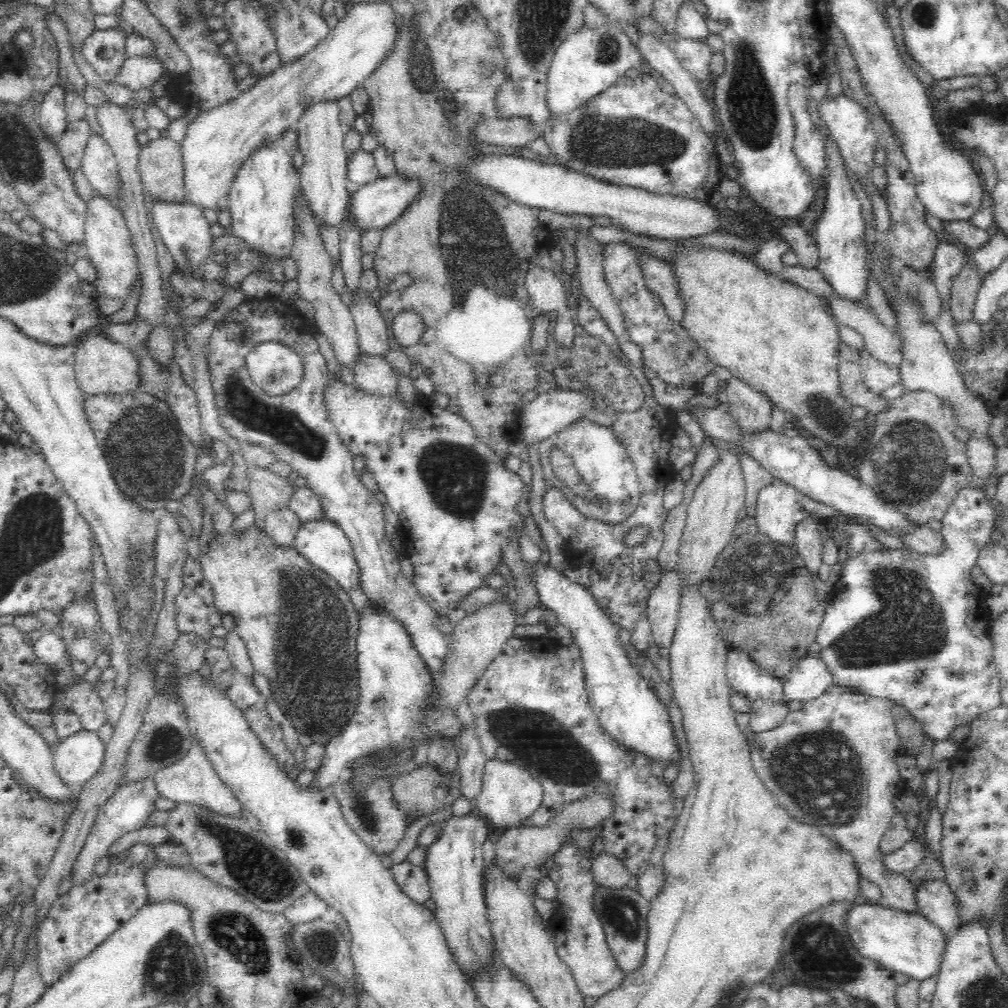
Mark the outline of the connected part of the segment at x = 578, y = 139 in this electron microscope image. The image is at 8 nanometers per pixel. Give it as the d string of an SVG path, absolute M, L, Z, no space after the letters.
M640 73L635 79L622 75L612 86L597 92L573 109L551 113L541 136L547 142L554 162L597 176L606 183L636 186L656 194L708 199L720 181L716 148L706 130L702 129L684 99L664 92L656 79L648 74Z

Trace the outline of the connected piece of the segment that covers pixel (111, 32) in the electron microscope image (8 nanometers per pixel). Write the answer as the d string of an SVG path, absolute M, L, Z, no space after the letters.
M118 27L108 28L96 30L84 43L84 58L102 80L112 83L120 78L122 66L128 58L128 36L127 32Z

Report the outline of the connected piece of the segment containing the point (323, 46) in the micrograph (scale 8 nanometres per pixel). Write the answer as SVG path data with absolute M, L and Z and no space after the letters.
M360 2L347 10L344 18L328 37L314 48L307 50L298 58L283 62L278 68L262 75L258 80L229 101L215 107L202 109L197 117L187 126L185 137L181 141L182 159L184 159L186 193L189 202L204 209L220 209L228 197L234 178L242 166L256 150L264 146L272 146L286 130L297 128L302 114L320 102L334 102L348 96L374 70L383 56L394 48L396 24L393 23L393 12L385 2Z

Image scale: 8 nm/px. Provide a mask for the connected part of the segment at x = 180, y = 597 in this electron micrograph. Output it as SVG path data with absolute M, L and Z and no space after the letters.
M185 583L181 586L179 593L175 596L175 621L180 632L196 631L204 640L211 636L211 625L208 622L211 609L202 596L198 596L192 588Z

